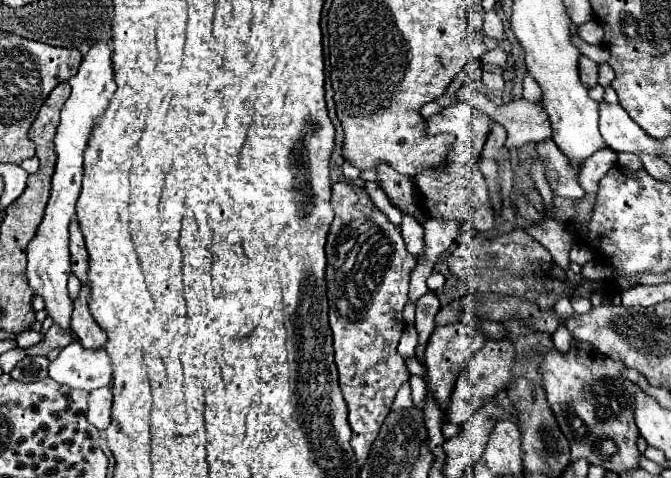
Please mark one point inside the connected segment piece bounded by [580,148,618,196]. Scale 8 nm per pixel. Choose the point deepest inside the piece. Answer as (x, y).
(598, 164)

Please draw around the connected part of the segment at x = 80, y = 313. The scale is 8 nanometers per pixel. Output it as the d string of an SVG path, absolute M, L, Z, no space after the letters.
M84 284L80 288L80 294L78 298L74 300L74 310L72 310L72 330L76 332L80 344L84 348L98 348L104 344L106 340L106 334L104 330L96 324L96 320L92 318L90 310L88 310L88 294L90 294L90 288Z

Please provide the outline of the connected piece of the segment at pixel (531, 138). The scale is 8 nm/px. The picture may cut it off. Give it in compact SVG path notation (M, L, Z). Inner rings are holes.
M464 86L464 102L484 112L488 118L500 122L508 132L506 146L510 148L520 148L528 142L542 142L552 134L548 116L542 112L542 106L524 98L496 106L476 88Z

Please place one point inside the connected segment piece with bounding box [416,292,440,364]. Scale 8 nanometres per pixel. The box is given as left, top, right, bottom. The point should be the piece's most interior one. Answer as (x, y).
(427, 306)

